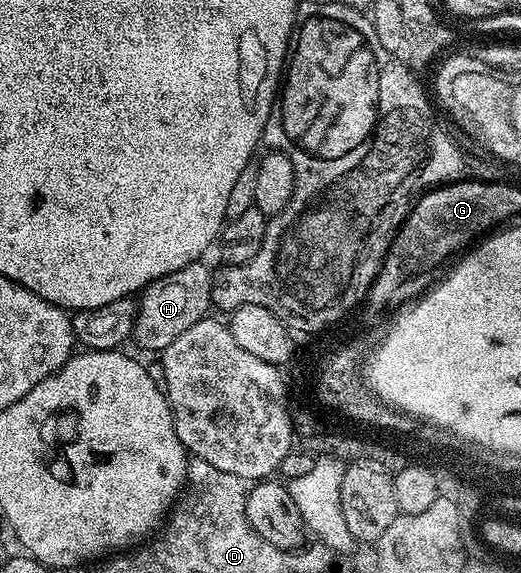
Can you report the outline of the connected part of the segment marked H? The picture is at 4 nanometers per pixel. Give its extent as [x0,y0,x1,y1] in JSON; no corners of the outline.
[134,260,214,354]

